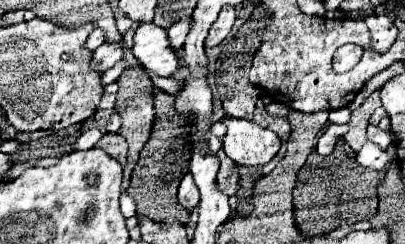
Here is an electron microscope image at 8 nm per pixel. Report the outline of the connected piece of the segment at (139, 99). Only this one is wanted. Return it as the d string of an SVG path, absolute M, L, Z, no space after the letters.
M123 51L123 61L129 63L129 67L121 73L121 77L117 79L117 85L119 85L119 91L117 91L117 103L115 103L115 111L119 113L121 117L121 129L119 129L119 135L123 135L129 143L129 153L127 153L127 165L123 167L123 175L125 177L131 177L131 171L137 163L137 157L139 157L139 151L143 149L143 145L149 141L151 137L151 129L153 129L153 123L155 123L155 97L153 97L153 81L151 77L145 73L145 69L135 61L135 57L131 55L131 51Z

